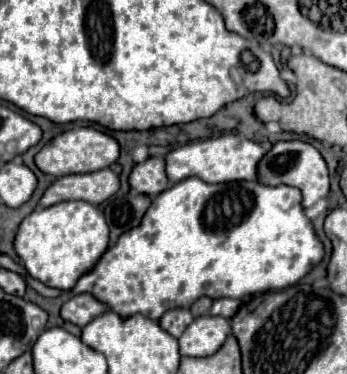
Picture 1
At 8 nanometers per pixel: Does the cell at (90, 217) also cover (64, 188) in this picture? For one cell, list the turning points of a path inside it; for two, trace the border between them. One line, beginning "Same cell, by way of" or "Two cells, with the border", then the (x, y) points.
Two cells, with the border (38, 208), (48, 208), (65, 200), (84, 200), (89, 202), (89, 204), (99, 206)

